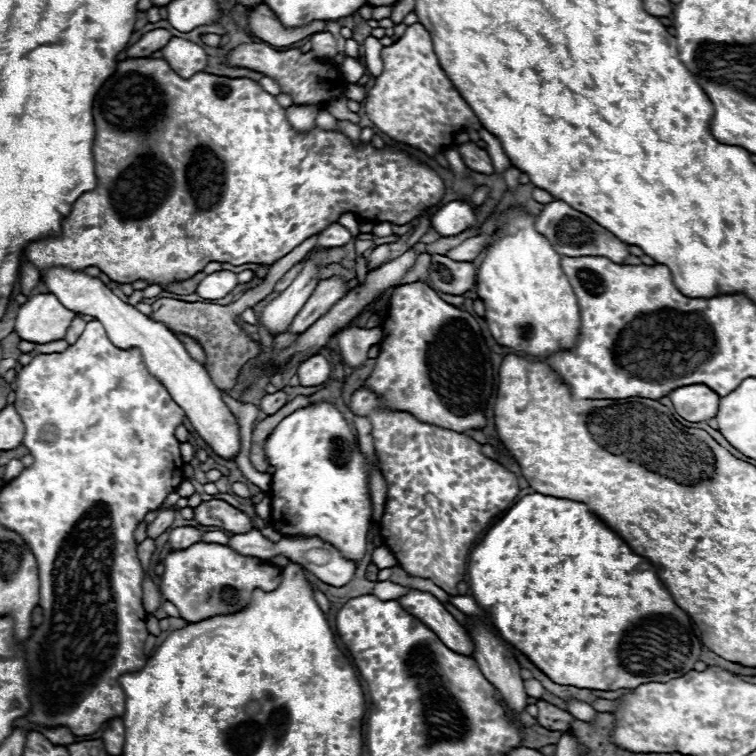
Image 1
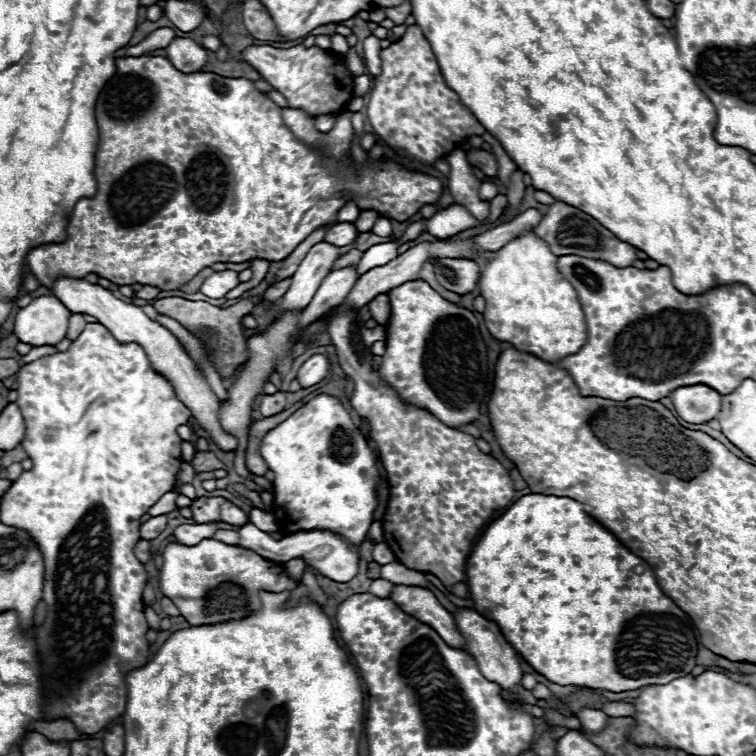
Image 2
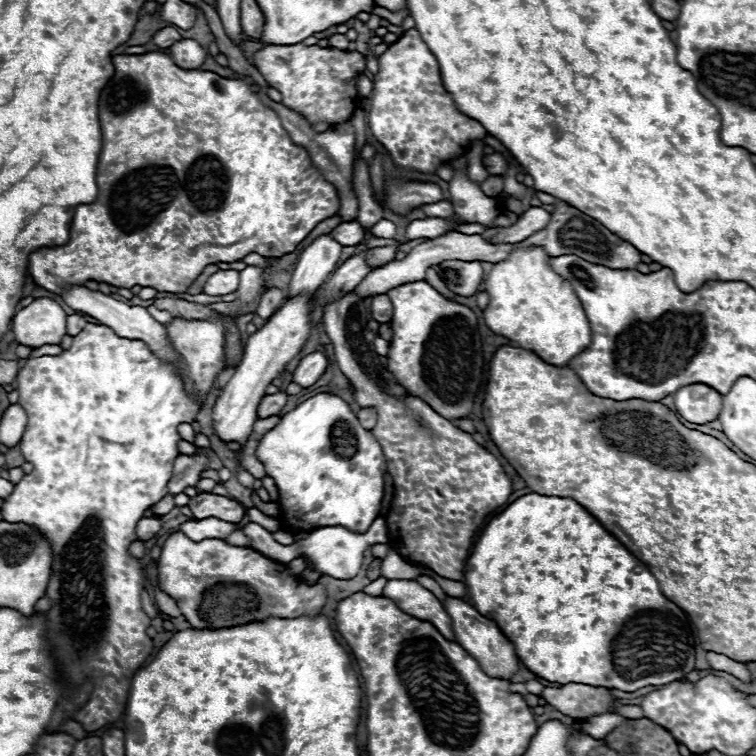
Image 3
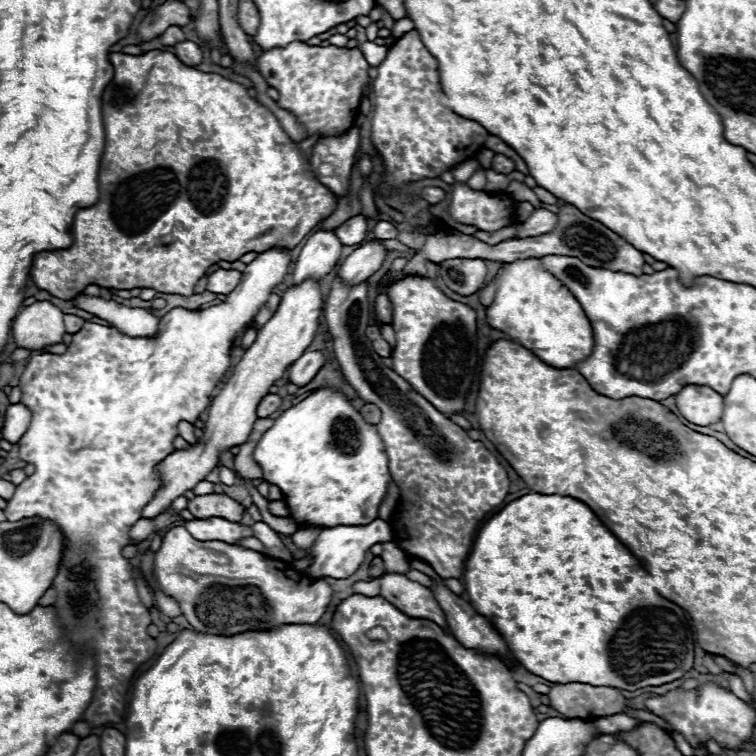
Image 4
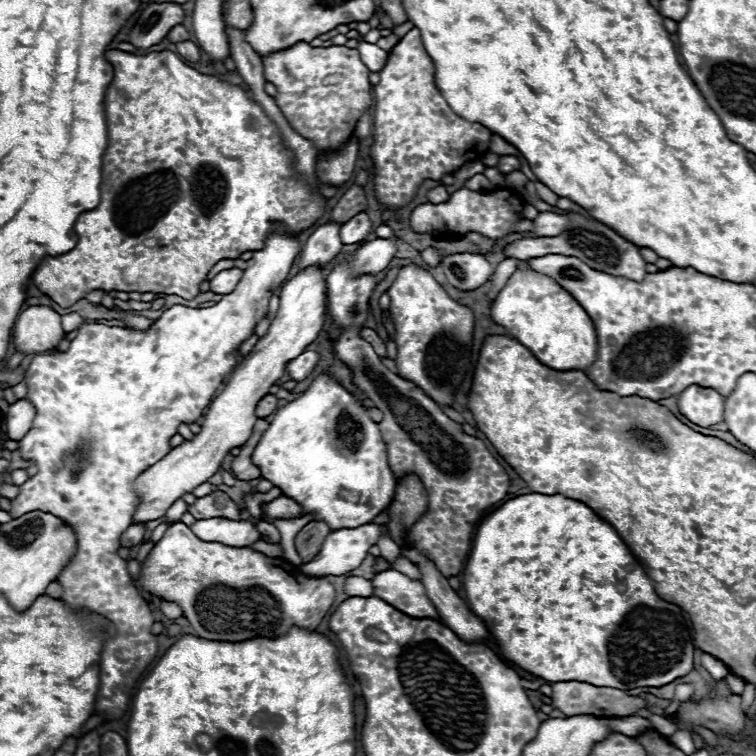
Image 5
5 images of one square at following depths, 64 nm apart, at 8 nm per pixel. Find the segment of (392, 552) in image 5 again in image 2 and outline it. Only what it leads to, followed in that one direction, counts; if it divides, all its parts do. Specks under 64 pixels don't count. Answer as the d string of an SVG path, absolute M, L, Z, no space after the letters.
M392 560L390 564L384 564L380 570L380 578L390 580L392 584L410 584L410 586L426 586L426 576L418 570L406 568L400 560Z

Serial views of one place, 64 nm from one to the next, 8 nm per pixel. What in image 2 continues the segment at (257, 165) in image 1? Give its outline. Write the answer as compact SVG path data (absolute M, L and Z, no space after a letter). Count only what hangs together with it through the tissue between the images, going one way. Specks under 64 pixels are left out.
M128 56L128 58L116 58L116 74L106 82L102 88L98 102L96 102L96 122L100 130L100 142L96 152L96 182L98 190L94 198L82 198L68 220L66 226L66 240L62 244L42 244L38 248L32 248L26 256L30 272L36 276L36 280L42 286L52 288L52 284L60 278L84 278L88 274L98 274L100 278L106 278L118 286L156 286L158 290L180 290L186 286L202 268L212 266L214 262L246 262L250 258L264 258L270 262L286 258L308 234L312 234L318 226L336 222L338 210L344 206L346 200L354 200L358 208L374 208L382 216L390 216L394 220L408 220L414 216L424 204L436 204L442 196L442 184L440 180L404 170L402 166L394 162L378 162L376 166L368 160L366 170L356 176L352 160L348 166L340 166L334 160L324 160L324 156L302 144L294 138L294 134L284 126L280 106L276 106L264 92L258 92L254 84L246 78L224 78L214 72L192 72L184 74L172 66L172 62L164 56Z

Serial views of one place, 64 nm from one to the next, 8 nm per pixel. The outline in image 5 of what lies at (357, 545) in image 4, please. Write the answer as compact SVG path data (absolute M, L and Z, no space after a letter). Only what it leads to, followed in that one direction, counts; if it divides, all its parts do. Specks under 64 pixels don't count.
M364 524L358 528L332 530L318 556L302 566L310 576L342 576L360 566L368 550L378 542L380 526Z

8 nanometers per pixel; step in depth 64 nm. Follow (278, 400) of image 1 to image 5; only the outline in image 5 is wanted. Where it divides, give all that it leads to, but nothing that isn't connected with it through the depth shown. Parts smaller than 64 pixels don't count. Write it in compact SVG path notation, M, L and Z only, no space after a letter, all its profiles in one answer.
M266 394L258 404L256 404L256 416L258 418L266 418L268 414L272 414L278 406L278 398L274 394Z

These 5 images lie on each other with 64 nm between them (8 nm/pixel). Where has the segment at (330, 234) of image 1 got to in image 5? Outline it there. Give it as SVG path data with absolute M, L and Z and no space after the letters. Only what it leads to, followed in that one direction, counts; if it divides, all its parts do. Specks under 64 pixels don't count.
M360 212L354 218L350 218L346 224L342 224L340 238L344 244L356 244L362 242L370 232L372 232L372 222L366 212Z

